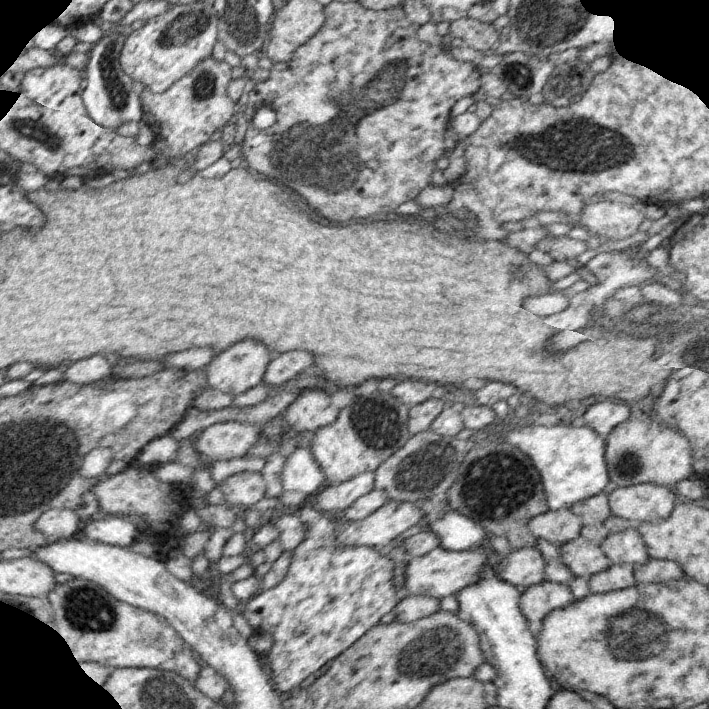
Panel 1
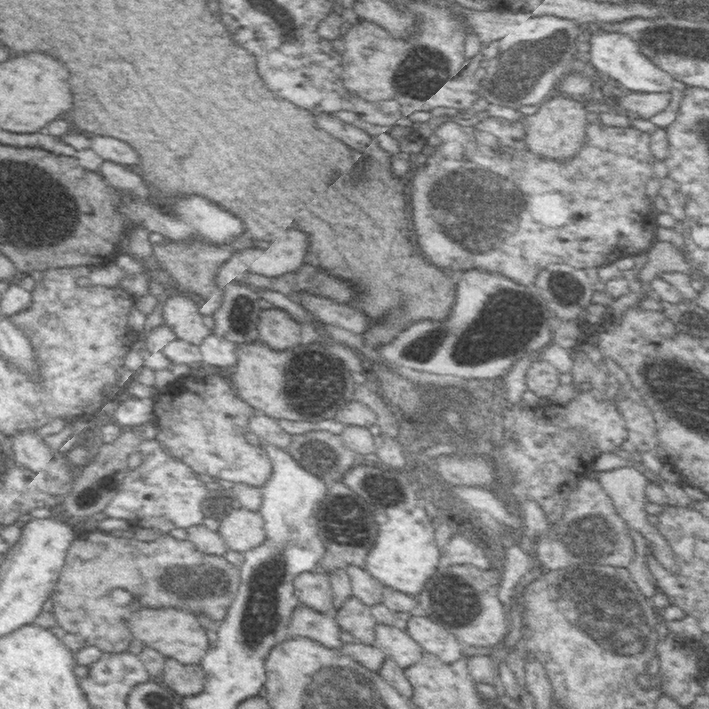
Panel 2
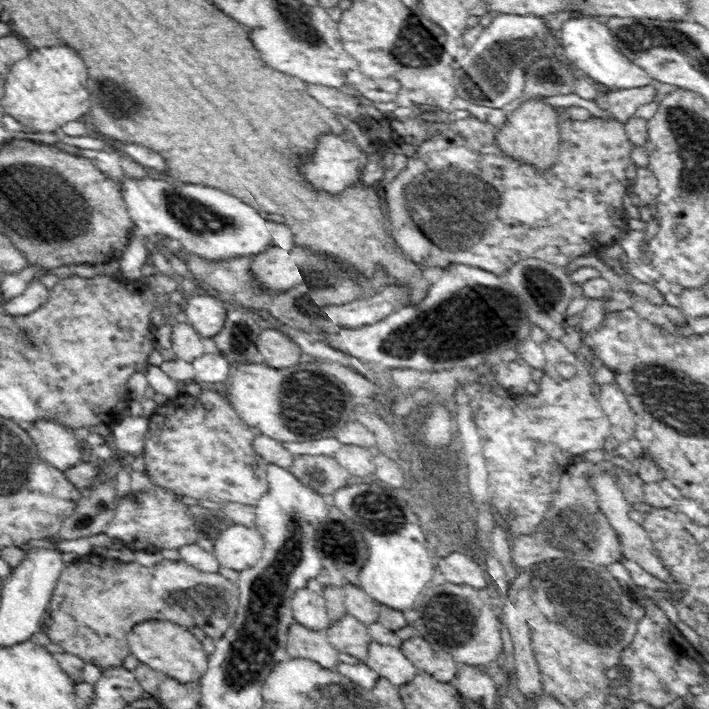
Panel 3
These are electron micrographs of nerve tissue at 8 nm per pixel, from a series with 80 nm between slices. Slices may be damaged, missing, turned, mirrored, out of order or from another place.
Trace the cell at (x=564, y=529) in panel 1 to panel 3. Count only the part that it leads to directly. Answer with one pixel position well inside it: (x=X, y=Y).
(x=359, y=604)

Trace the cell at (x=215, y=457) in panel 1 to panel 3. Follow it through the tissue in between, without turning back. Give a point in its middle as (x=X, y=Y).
(x=206, y=314)

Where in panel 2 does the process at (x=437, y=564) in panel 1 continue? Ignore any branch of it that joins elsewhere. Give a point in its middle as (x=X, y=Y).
(x=243, y=530)

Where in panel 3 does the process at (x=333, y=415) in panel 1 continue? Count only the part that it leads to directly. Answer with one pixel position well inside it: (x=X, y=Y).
(x=278, y=351)

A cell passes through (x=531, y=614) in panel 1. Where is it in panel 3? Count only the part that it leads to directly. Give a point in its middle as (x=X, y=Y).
(x=303, y=643)

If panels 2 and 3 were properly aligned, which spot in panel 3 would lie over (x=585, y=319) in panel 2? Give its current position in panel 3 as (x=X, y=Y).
(x=563, y=316)

